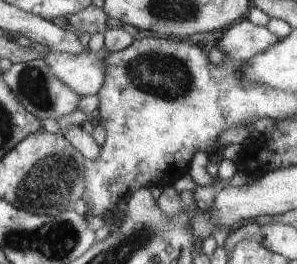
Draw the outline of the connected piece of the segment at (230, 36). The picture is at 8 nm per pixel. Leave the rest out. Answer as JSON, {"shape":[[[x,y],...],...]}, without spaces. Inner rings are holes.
{"shape":[[[245,19],[227,29],[215,46],[225,54],[225,58],[247,61],[261,52],[267,52],[281,39],[269,28],[257,26]]]}

